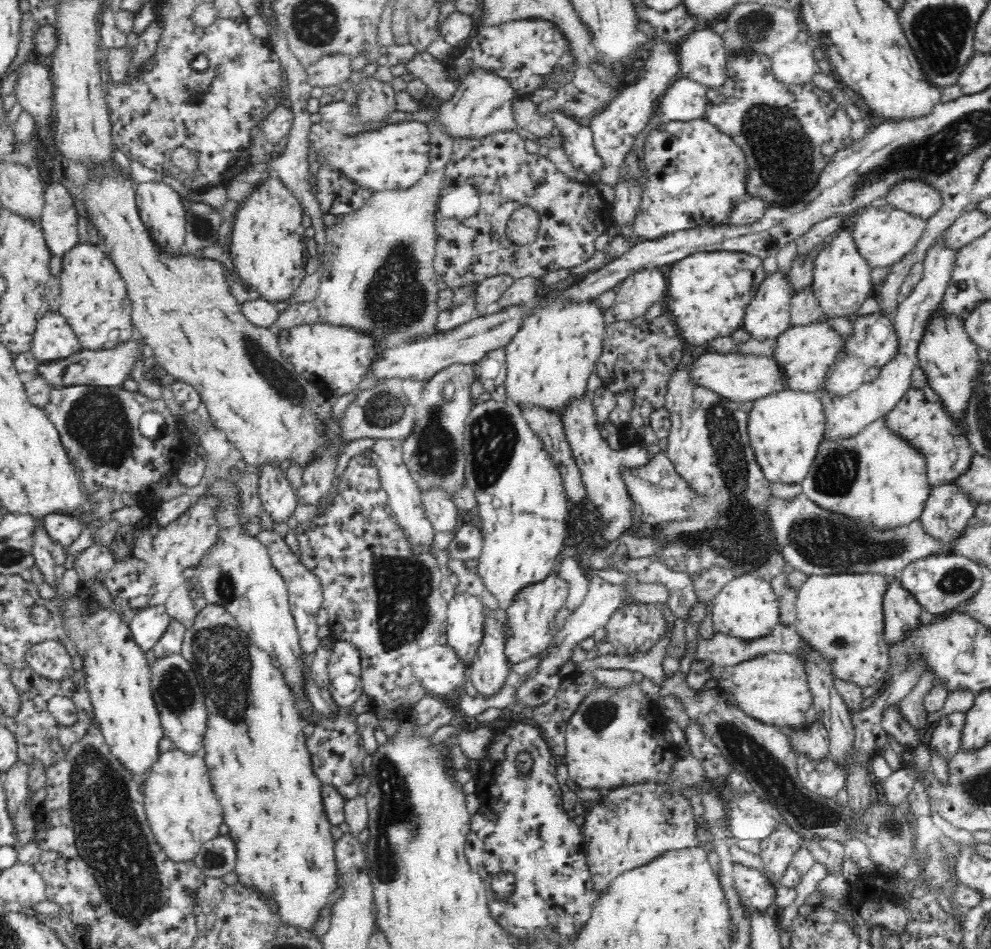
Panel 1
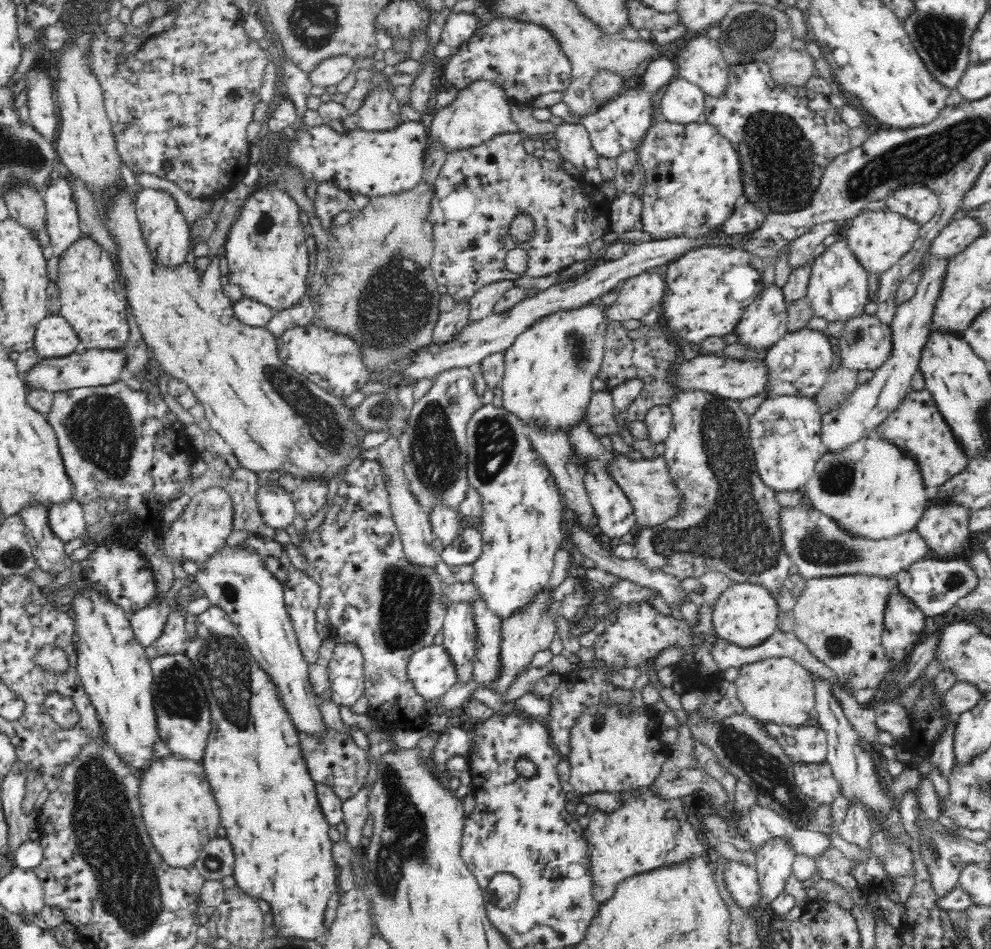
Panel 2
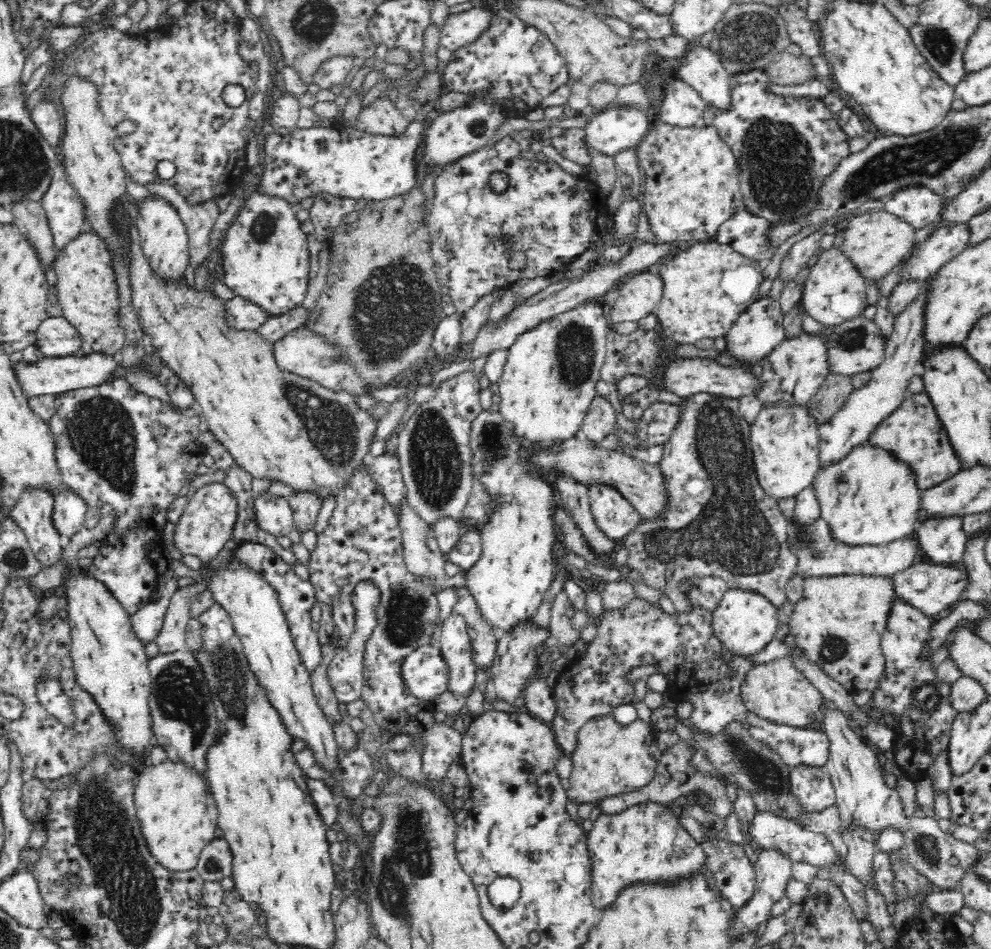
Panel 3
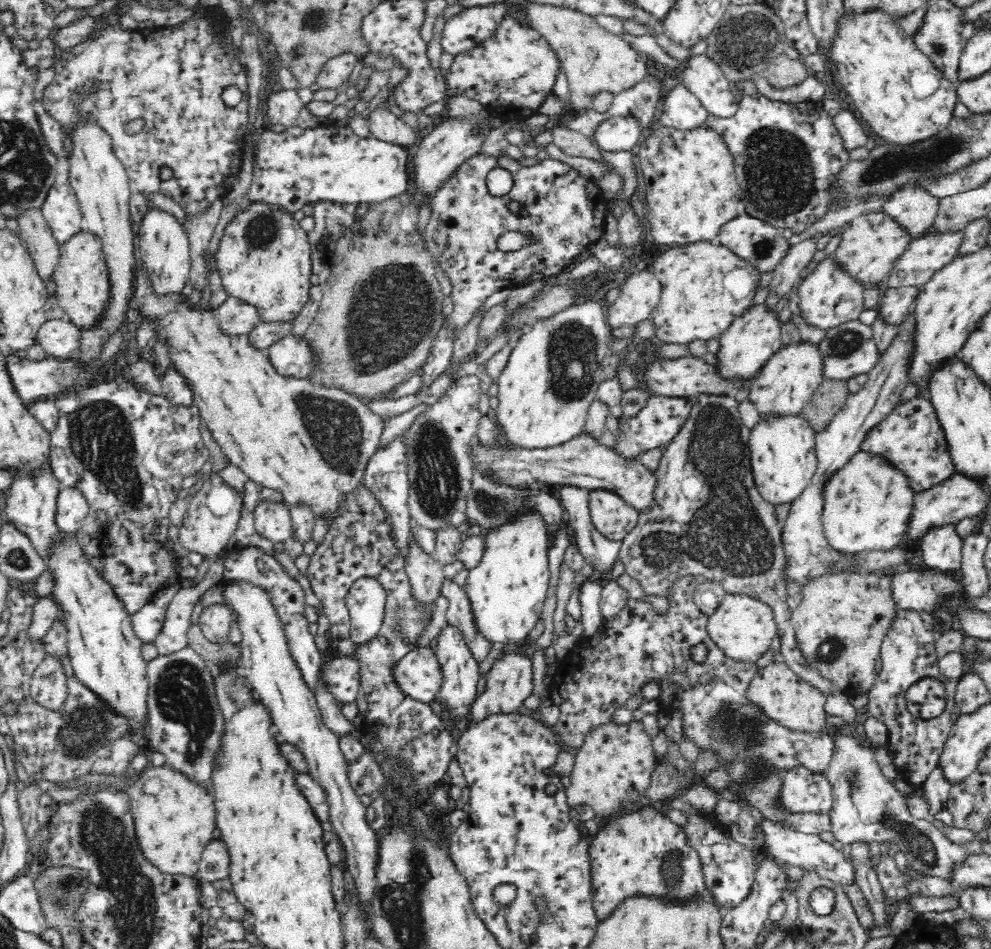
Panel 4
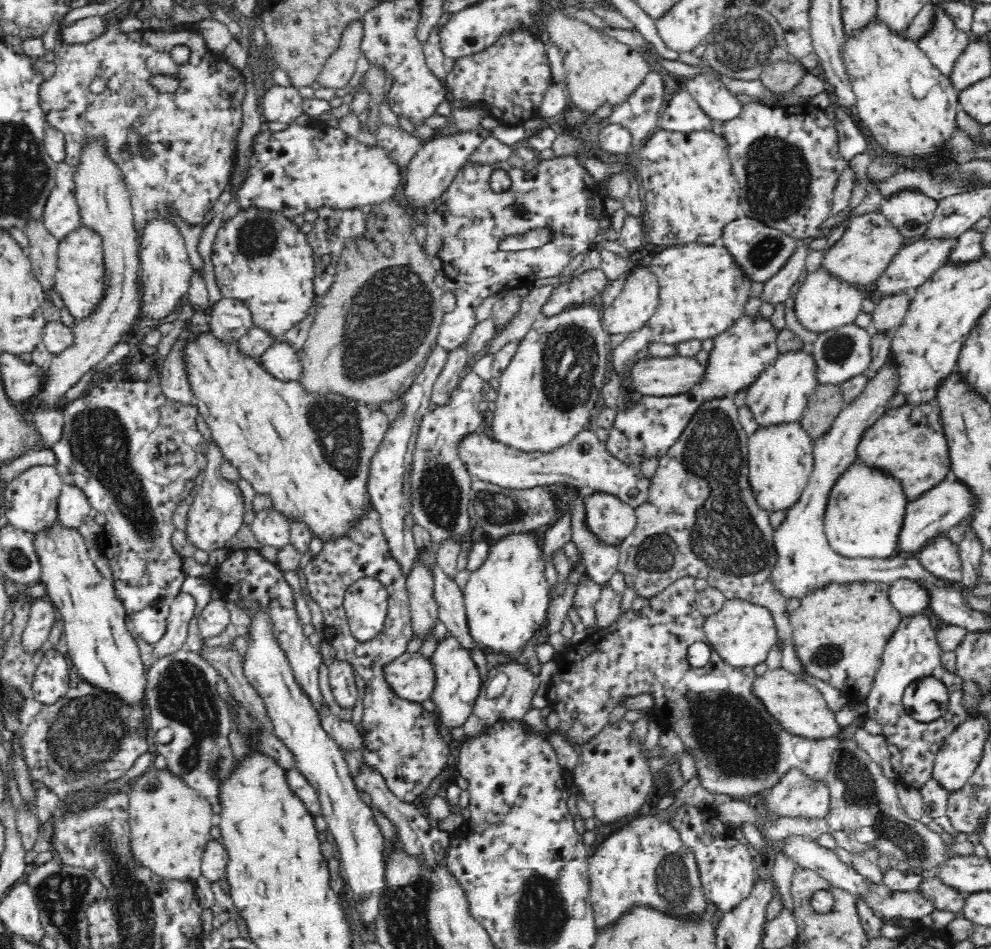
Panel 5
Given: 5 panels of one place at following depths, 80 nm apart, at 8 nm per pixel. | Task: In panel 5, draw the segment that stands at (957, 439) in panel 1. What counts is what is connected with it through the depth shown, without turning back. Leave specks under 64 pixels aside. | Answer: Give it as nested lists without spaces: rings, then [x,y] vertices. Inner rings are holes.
[[[905,402],[889,410],[866,430],[858,444],[857,458],[867,466],[880,467],[901,480],[910,502],[943,482],[951,470],[951,461],[939,410],[934,402]]]

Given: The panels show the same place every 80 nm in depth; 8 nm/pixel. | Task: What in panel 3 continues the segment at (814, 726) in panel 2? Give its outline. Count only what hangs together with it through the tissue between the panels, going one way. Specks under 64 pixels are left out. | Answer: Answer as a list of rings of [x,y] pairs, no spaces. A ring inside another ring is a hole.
[[[644,599],[632,600],[626,607],[618,610],[604,611],[598,621],[596,638],[587,646],[582,647],[577,653],[568,659],[556,662],[558,680],[552,688],[551,695],[555,702],[556,716],[549,724],[556,744],[561,748],[564,756],[572,755],[575,747],[575,732],[594,715],[603,715],[614,710],[620,704],[630,704],[634,698],[634,681],[643,677],[643,673],[649,670],[666,674],[668,687],[665,698],[668,704],[675,705],[682,699],[692,701],[692,714],[686,724],[696,726],[698,729],[717,733],[728,722],[740,721],[748,725],[750,733],[770,745],[776,750],[786,764],[792,766],[821,766],[824,767],[829,756],[829,740],[824,731],[817,727],[793,727],[776,724],[775,722],[762,720],[758,715],[747,710],[743,700],[739,696],[739,684],[745,672],[752,666],[752,662],[744,661],[741,666],[728,666],[719,659],[719,652],[723,644],[714,633],[712,627],[713,612],[706,608],[692,606],[690,613],[666,614],[659,607],[655,608]]]

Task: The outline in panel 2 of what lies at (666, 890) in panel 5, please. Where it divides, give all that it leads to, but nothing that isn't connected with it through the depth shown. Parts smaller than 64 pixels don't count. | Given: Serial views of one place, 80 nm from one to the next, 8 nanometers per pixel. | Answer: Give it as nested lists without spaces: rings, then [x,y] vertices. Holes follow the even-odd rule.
[[[653,786],[618,792],[619,802],[611,811],[591,809],[583,826],[589,850],[589,873],[594,881],[593,895],[598,904],[614,894],[615,886],[627,876],[641,873],[663,863],[677,863],[688,855],[710,853],[710,838],[699,839],[692,823],[695,801],[684,798],[665,799]]]

